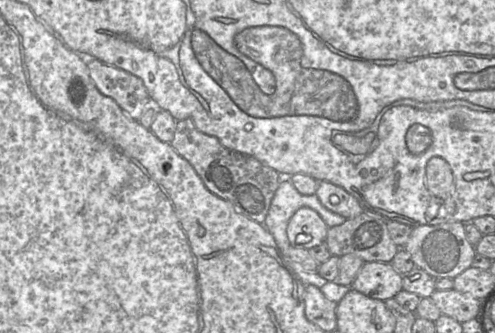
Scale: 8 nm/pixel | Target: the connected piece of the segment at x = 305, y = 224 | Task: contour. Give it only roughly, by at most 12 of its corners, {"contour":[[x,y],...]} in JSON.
{"contour":[[314,209],[291,217],[292,247],[311,249],[326,241],[328,229]]}

